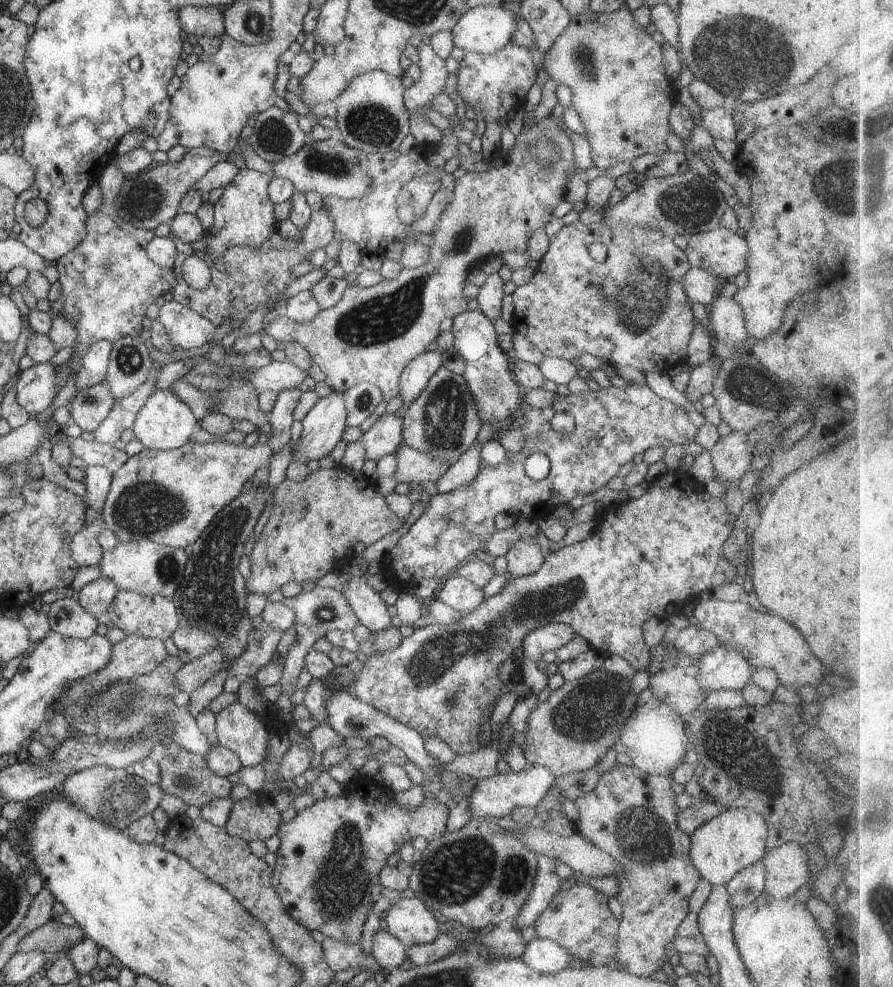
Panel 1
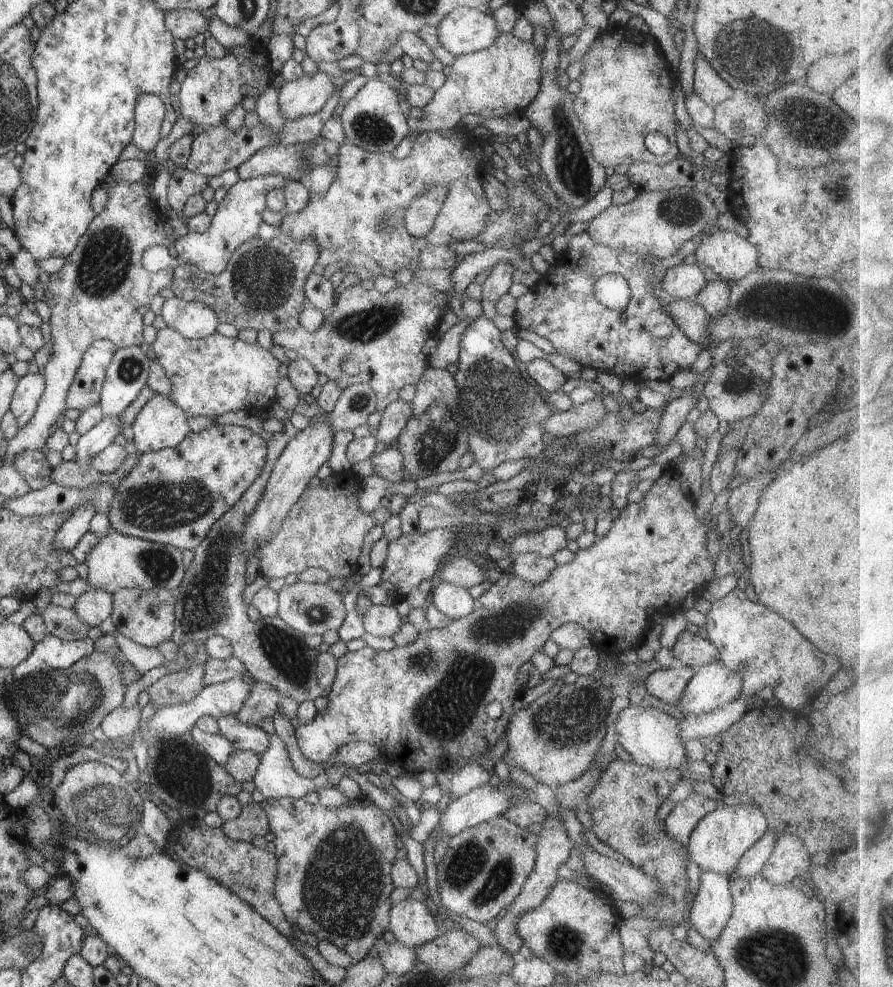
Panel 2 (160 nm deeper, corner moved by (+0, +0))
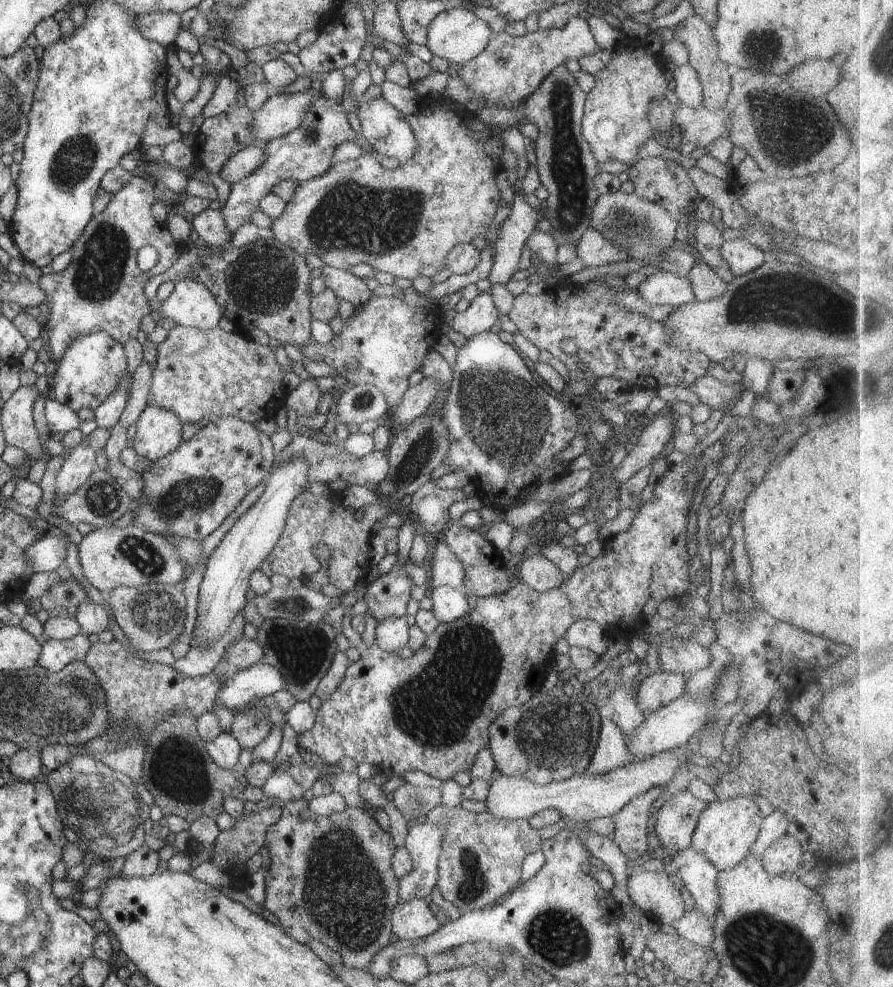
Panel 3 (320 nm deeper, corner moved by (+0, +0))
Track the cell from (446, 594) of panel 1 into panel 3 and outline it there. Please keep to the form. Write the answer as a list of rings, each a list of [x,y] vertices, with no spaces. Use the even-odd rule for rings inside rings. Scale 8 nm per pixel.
[[[440,586],[432,590],[432,603],[436,620],[440,623],[452,623],[457,619],[470,614],[468,601],[461,589],[452,589],[451,587]]]

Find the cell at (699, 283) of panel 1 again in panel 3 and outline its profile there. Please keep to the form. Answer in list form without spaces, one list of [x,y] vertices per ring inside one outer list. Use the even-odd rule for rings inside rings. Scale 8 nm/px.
[[[666,271],[645,278],[636,292],[653,305],[677,307],[695,300],[689,280]]]

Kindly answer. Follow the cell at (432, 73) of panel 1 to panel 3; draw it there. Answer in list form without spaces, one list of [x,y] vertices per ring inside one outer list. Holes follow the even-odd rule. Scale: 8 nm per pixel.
[[[382,2],[378,7],[374,8],[374,32],[384,41],[392,41],[397,45],[406,45],[410,43],[404,36],[401,21],[398,15],[397,4],[394,2]]]

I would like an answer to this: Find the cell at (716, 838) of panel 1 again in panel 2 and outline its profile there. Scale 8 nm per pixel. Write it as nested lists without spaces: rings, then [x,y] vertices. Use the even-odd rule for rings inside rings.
[[[720,803],[718,808],[704,816],[689,839],[688,855],[701,870],[716,872],[729,877],[736,871],[742,854],[750,850],[768,830],[768,820],[754,804],[748,803],[726,806]]]

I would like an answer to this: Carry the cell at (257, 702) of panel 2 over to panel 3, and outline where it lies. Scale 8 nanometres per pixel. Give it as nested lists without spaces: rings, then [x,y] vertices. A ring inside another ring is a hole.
[[[244,708],[234,714],[233,724],[230,726],[232,737],[241,748],[254,751],[254,748],[263,742],[270,734],[272,728],[266,718],[262,718],[254,708]]]

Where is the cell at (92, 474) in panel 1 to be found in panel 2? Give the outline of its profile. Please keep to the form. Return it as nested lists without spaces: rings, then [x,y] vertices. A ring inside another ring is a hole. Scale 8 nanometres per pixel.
[[[88,500],[82,506],[78,506],[62,528],[56,532],[54,548],[72,551],[84,534],[90,531],[90,522],[96,514],[96,510],[88,504]]]

